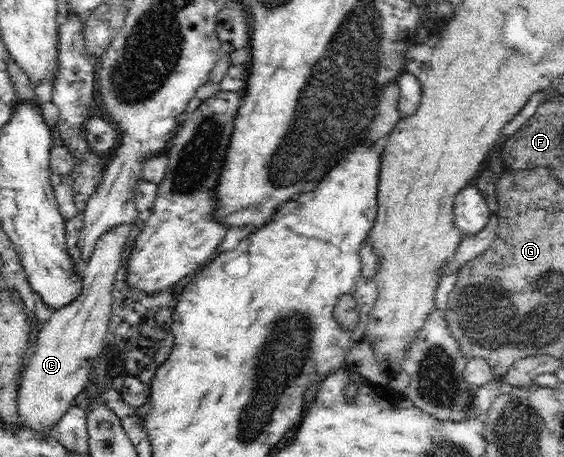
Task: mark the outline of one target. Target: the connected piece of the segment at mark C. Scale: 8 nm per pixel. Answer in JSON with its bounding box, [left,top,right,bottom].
[18,224,131,433]

